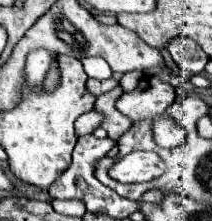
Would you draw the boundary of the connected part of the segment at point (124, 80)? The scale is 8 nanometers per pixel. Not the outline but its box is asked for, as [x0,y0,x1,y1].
[121,71,143,93]

